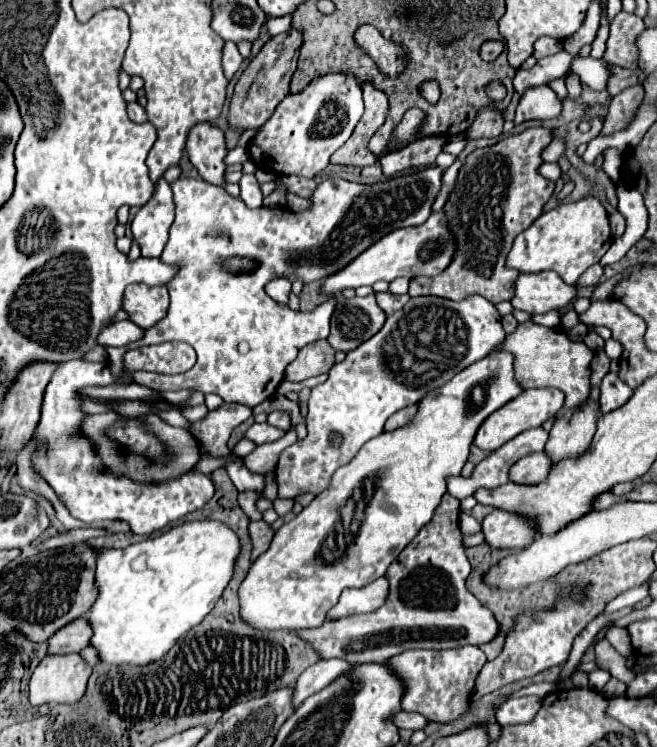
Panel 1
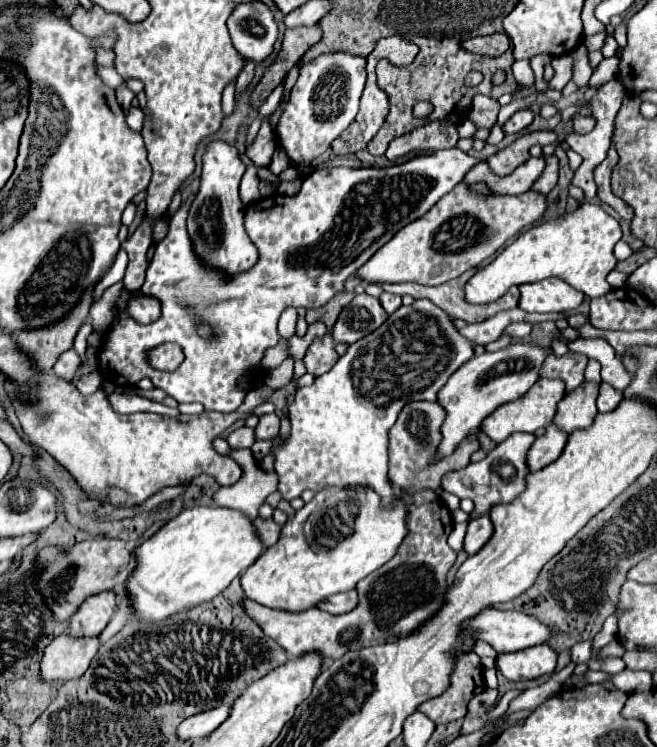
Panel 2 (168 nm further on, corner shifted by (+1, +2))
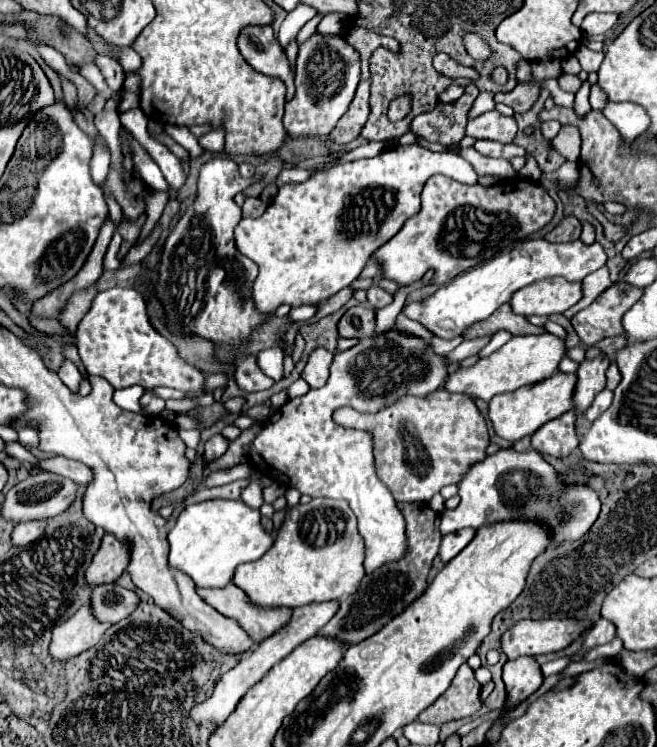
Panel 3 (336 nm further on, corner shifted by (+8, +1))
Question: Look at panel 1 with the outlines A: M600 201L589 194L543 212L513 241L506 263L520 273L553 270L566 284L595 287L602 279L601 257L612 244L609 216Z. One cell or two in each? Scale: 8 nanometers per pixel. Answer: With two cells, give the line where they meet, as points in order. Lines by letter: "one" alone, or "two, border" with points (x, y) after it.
A: two, border (599, 263), (593, 263), (576, 280), (576, 284)

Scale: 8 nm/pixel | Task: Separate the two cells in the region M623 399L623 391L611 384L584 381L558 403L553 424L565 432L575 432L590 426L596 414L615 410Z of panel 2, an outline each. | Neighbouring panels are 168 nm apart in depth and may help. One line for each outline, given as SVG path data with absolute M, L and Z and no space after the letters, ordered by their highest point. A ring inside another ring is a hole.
M584 381L580 386L566 392L558 403L553 424L565 432L572 433L590 426L594 421L600 383Z
M601 382L597 399L598 413L611 412L615 410L624 399L623 391L617 390L611 384Z

